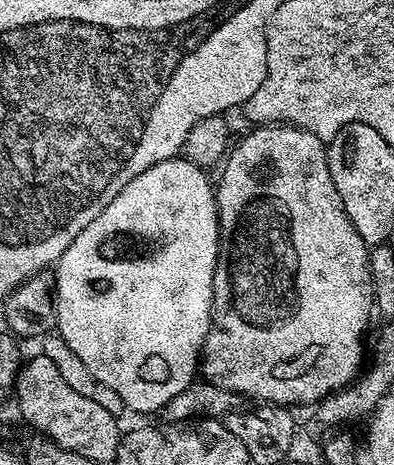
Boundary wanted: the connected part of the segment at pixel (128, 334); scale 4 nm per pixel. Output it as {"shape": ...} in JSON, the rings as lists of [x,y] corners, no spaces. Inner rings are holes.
{"shape":[[[185,158],[172,160],[161,160],[156,162],[148,170],[136,174],[124,190],[104,206],[104,210],[64,250],[64,254],[58,259],[54,278],[54,318],[56,321],[57,335],[62,337],[68,346],[80,357],[80,362],[92,370],[92,378],[104,382],[111,390],[120,394],[123,405],[134,412],[161,413],[162,408],[180,390],[184,390],[195,379],[200,368],[200,357],[206,343],[206,335],[210,332],[210,318],[214,311],[214,271],[218,265],[218,201],[216,199],[216,188],[209,180],[207,173],[197,168],[192,161]]]}

